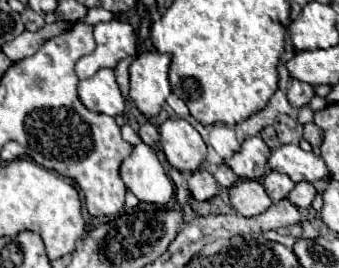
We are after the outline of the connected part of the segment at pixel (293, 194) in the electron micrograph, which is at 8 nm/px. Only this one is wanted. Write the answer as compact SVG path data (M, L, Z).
M299 182L299 184L295 184L295 188L289 192L289 200L291 200L297 208L309 208L311 202L313 202L313 198L315 198L315 194L317 194L317 190L315 190L313 184L309 184L309 182Z

